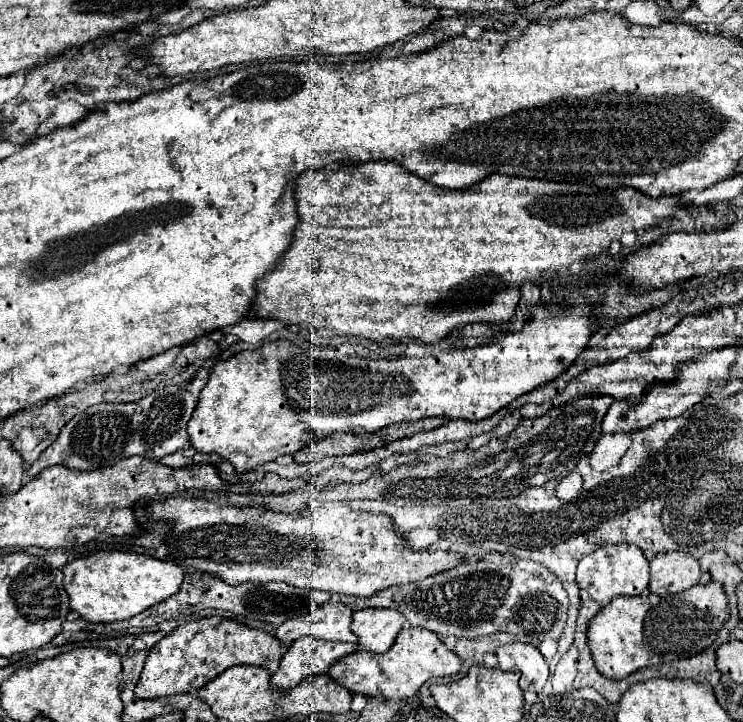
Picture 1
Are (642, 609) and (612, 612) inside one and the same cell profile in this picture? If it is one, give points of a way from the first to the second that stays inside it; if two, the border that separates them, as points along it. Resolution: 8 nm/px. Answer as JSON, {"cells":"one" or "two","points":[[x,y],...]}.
{"cells":"one","points":[[624,616],[614,621]]}

